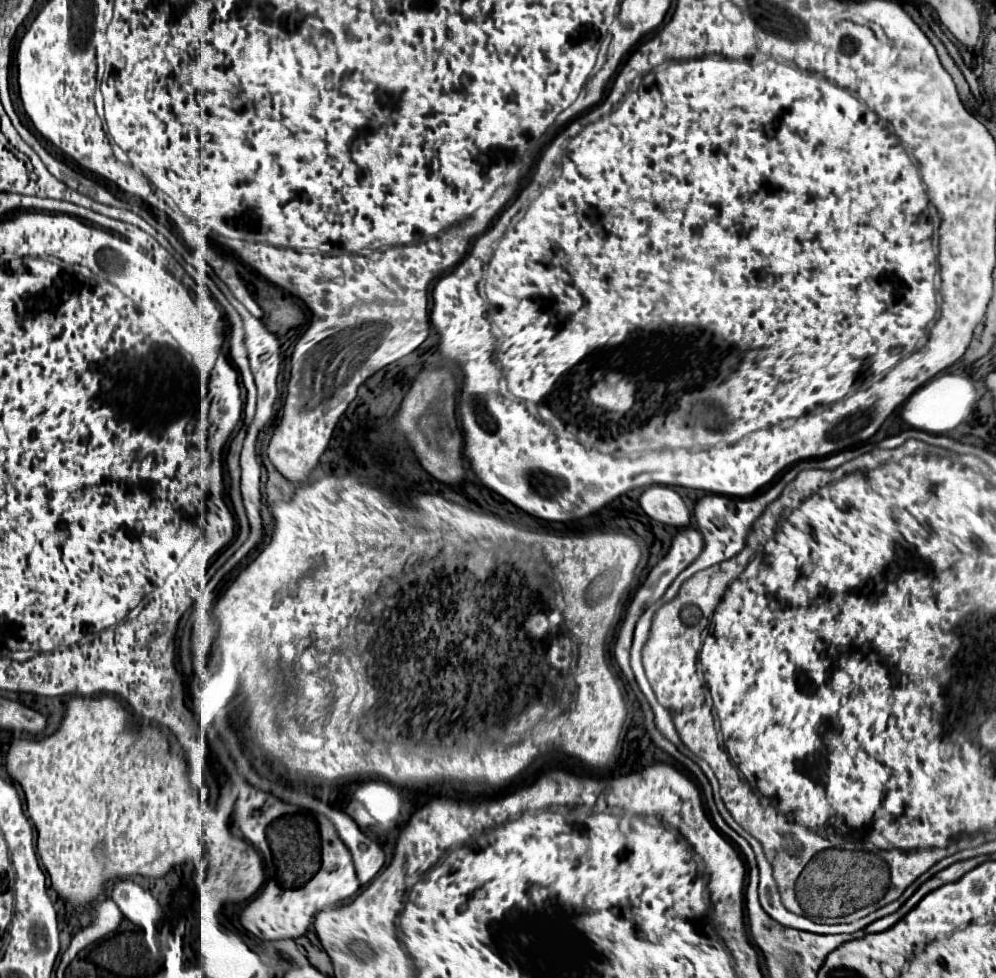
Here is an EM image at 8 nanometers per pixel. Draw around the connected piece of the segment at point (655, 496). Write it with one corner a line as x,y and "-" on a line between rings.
652,485
640,495
640,507
644,513
664,525
688,527
690,511
684,499
672,489
664,485

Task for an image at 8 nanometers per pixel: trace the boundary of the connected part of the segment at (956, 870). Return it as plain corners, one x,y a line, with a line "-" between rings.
974,857
974,859
968,859
968,861
958,861
950,867
946,867
944,871
940,871
936,877
942,881
942,883
952,883
952,881
958,881
964,873
972,871
974,867
980,865
980,857

